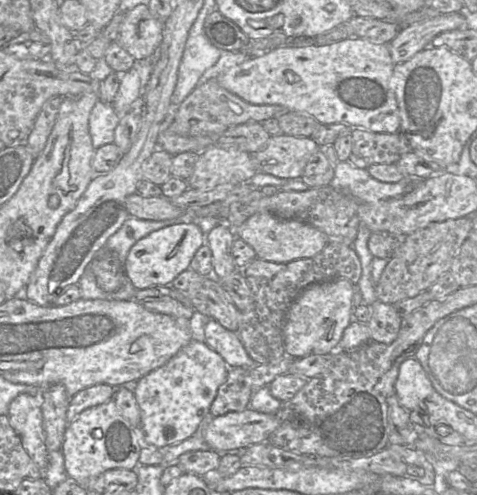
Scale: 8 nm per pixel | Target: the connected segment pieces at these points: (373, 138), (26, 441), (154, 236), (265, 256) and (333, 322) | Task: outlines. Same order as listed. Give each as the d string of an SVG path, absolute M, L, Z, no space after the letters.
M352 128L352 151L348 161L357 168L367 169L374 164L396 163L404 154L412 151L406 136L396 133L372 132L364 128Z
M21 393L10 403L7 413L9 423L21 439L23 448L36 466L44 472L48 465L40 399Z
M193 221L155 230L131 247L124 263L124 273L136 290L156 285L170 285L176 276L190 269L192 258L205 241L206 236Z
M267 212L252 215L235 229L235 236L249 244L259 259L274 263L311 258L328 244L326 235L318 228L300 220L281 219Z
M347 279L314 283L304 288L290 304L283 325L286 356L293 359L310 354L330 354L339 347L344 330L353 321L356 285Z

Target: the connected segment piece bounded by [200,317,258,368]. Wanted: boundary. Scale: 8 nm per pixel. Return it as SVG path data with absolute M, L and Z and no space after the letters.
M210 317L203 319L204 342L221 355L228 367L253 368L258 365L247 353L237 334Z

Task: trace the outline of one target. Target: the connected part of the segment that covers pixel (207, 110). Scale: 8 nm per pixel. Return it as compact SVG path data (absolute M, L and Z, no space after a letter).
M243 50L223 51L219 60L203 73L200 78L200 84L176 109L174 121L170 125L170 131L182 136L221 134L232 126L249 121L262 122L269 118L278 118L286 113L288 109L280 105L250 104L218 83L217 77L219 75L227 69L241 64L248 58L248 54Z

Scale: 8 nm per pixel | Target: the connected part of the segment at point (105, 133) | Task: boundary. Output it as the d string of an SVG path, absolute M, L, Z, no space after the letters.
M99 99L91 110L89 133L94 149L114 142L114 132L121 115L113 106Z

